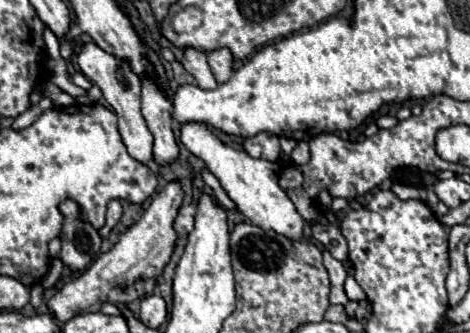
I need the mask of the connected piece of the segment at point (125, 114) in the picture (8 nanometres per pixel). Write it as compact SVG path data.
M83 44L81 46L81 52L79 52L79 68L81 72L101 88L103 92L103 98L113 106L115 114L119 116L119 132L121 132L121 138L127 146L127 152L139 160L139 162L147 162L151 156L153 156L153 136L147 128L147 122L141 114L141 82L139 78L131 72L129 64L103 52L99 46L95 44Z

